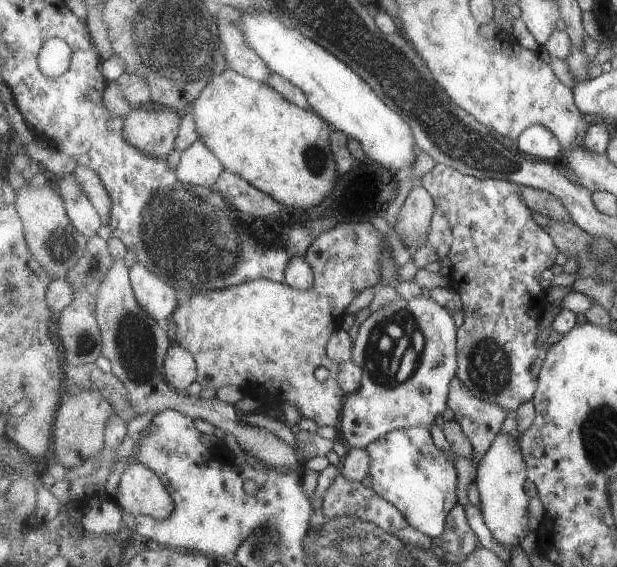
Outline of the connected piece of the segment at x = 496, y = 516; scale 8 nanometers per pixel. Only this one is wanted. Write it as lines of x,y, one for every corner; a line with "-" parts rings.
500,434
494,440
488,453
481,458
478,466
476,484
481,494
480,509
483,514
483,519
485,520
485,525
496,542
510,551
512,548
519,546
520,540
528,537
531,531
530,512
528,512
528,502
530,502
530,498
525,490
525,483
528,480
528,466
521,448
521,439
512,434

